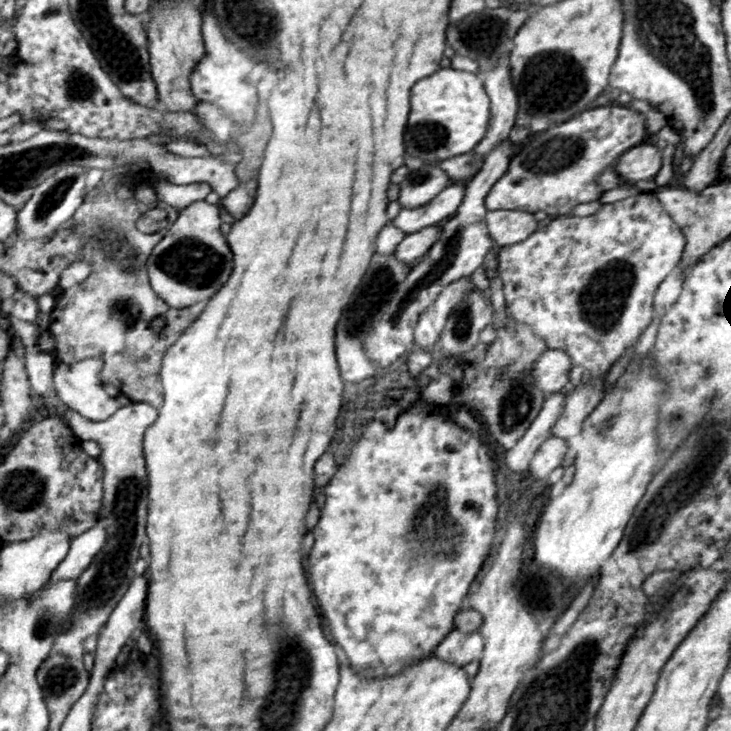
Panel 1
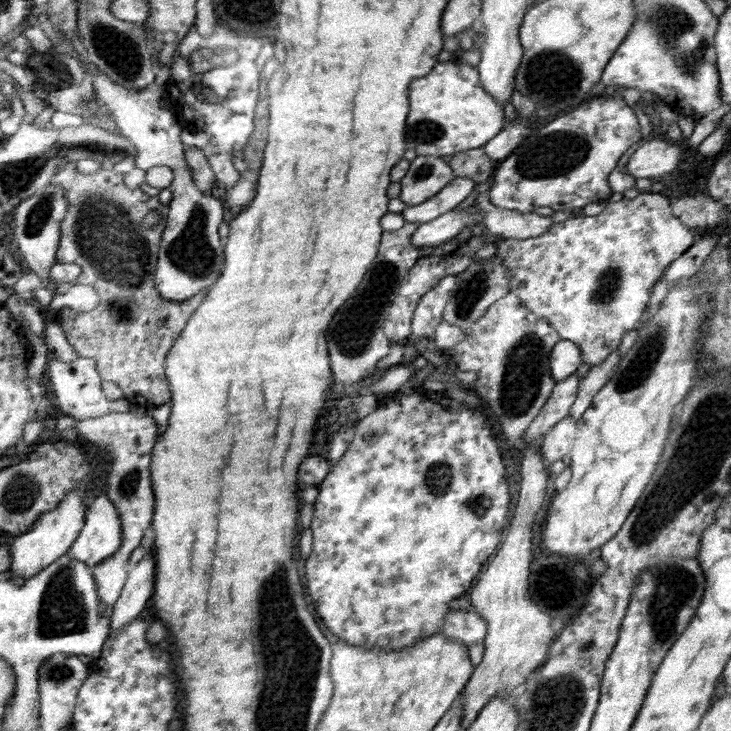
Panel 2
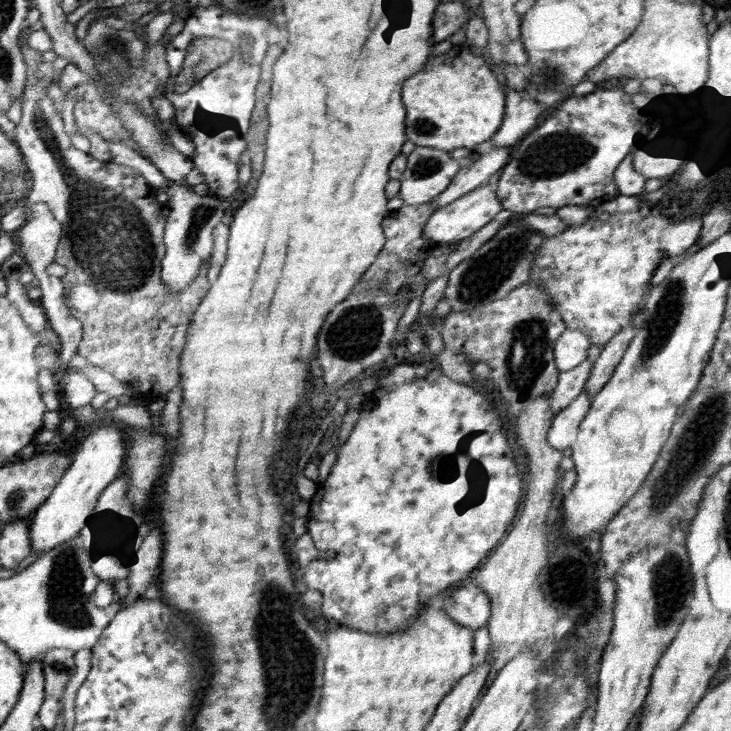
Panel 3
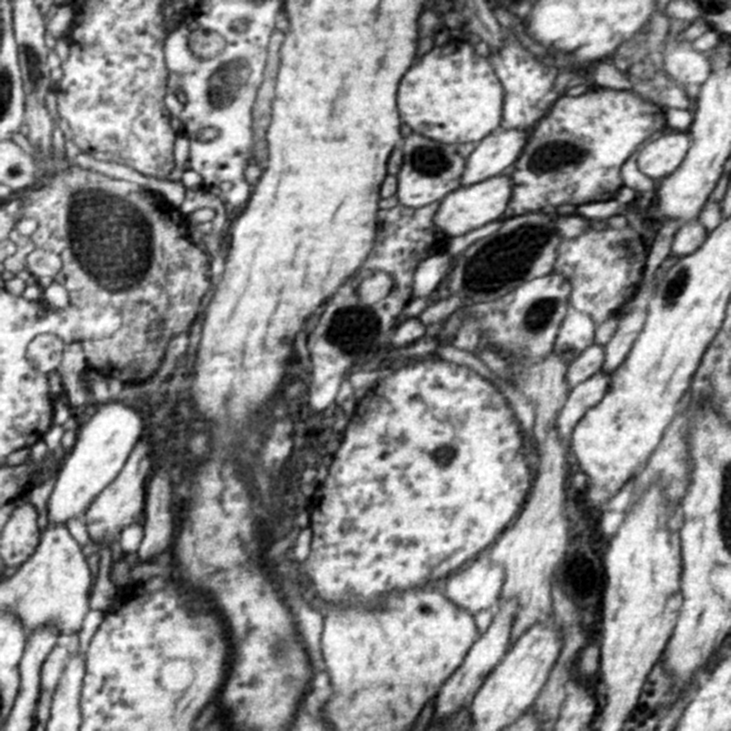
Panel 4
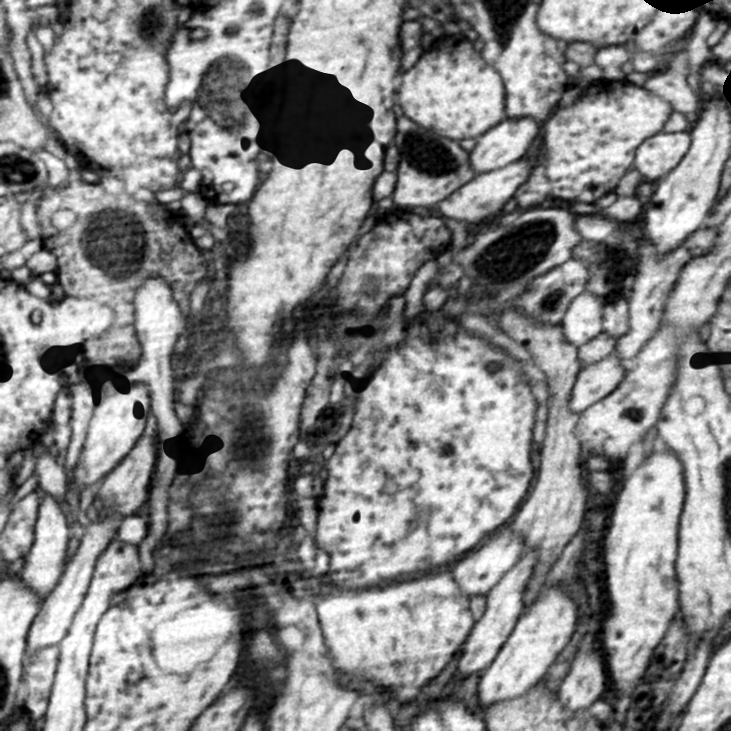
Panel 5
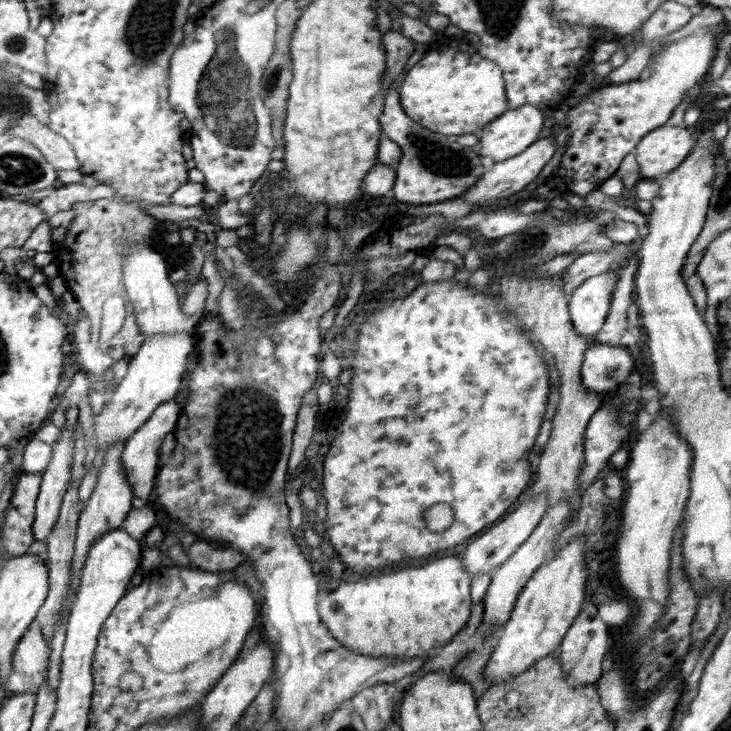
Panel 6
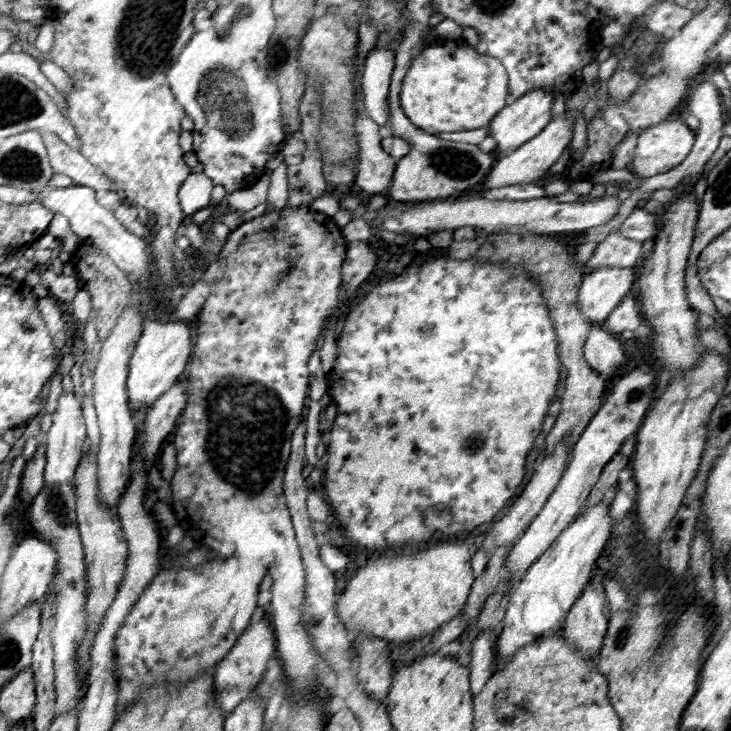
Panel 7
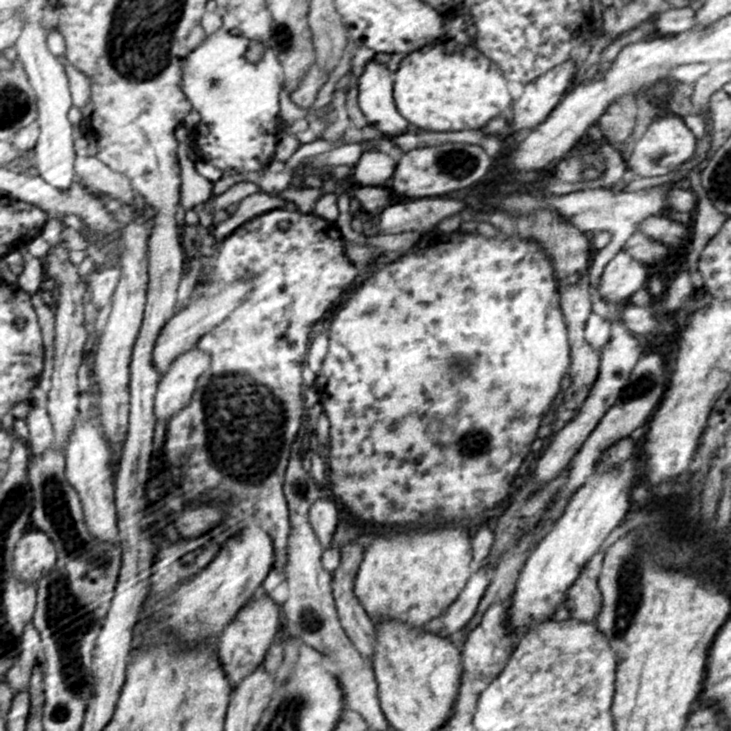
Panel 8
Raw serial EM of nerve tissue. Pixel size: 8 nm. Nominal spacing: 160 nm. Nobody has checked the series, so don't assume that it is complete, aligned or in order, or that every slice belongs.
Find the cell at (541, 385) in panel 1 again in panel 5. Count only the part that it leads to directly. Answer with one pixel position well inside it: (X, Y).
(583, 321)

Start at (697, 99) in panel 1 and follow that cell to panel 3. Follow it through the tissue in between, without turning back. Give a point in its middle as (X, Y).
(672, 44)

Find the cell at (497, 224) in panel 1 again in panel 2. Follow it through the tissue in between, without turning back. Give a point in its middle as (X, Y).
(507, 224)

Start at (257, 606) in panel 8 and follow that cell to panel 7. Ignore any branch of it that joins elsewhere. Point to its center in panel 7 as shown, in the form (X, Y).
(238, 674)

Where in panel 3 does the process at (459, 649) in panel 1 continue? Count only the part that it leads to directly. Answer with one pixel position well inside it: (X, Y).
(469, 606)

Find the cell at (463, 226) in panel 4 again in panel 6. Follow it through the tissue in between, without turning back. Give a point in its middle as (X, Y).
(513, 175)

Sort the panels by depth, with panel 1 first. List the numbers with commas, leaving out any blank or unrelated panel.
1, 2, 3, 4, 5, 6, 7, 8

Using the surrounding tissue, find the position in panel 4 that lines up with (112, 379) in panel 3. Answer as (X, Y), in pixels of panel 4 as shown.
(112, 379)

